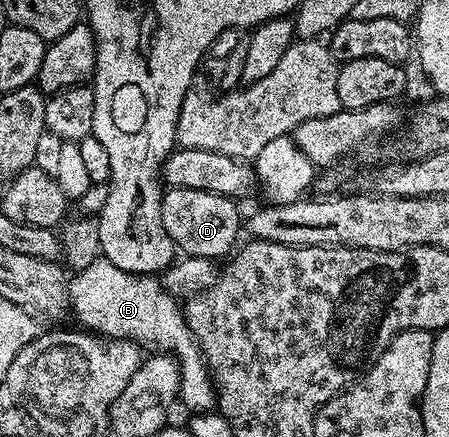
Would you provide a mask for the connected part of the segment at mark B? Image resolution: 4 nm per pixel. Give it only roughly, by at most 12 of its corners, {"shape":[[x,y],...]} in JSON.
{"shape":[[98,258],[69,280],[78,325],[175,357],[180,407],[217,390],[156,275]]}

